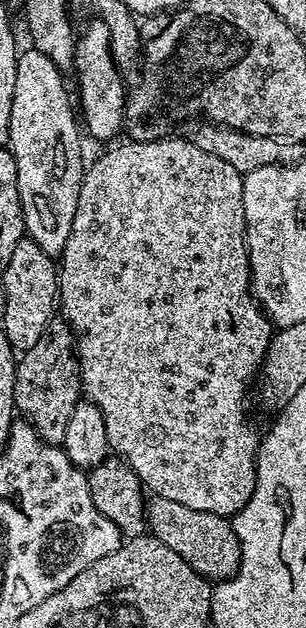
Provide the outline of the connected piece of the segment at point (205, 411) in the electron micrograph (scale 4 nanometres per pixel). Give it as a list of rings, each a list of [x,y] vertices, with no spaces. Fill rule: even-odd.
[[[168,136],[166,138],[154,138],[151,142],[133,142],[123,140],[120,146],[115,146],[112,150],[107,150],[95,163],[88,165],[83,172],[83,183],[79,185],[79,195],[77,196],[77,213],[73,215],[73,229],[69,232],[69,240],[65,240],[65,248],[57,262],[57,273],[59,276],[59,296],[57,299],[58,309],[61,311],[62,321],[71,328],[71,334],[75,338],[75,357],[79,364],[79,381],[84,395],[97,408],[101,408],[101,416],[105,416],[105,436],[107,445],[118,457],[137,472],[140,482],[154,496],[165,496],[165,500],[177,500],[177,504],[185,504],[188,508],[197,508],[201,512],[213,512],[224,516],[234,516],[253,494],[255,487],[255,456],[259,453],[259,443],[261,441],[260,431],[255,431],[251,427],[249,419],[243,415],[243,393],[247,390],[247,385],[258,375],[259,367],[263,365],[263,357],[269,348],[273,337],[273,326],[263,307],[251,297],[251,265],[247,259],[247,225],[245,224],[245,210],[243,208],[243,175],[232,165],[219,160],[217,156],[209,155],[200,148],[188,142],[186,137]]]

